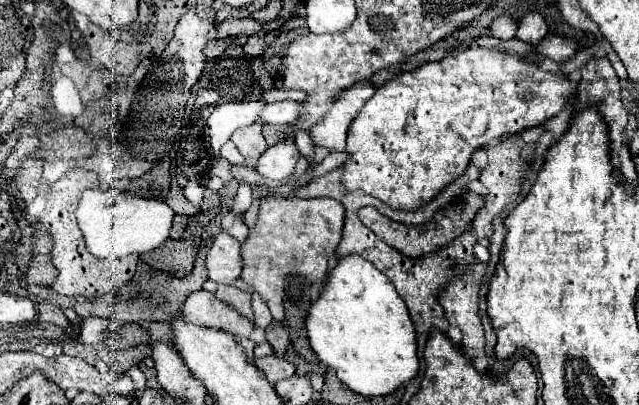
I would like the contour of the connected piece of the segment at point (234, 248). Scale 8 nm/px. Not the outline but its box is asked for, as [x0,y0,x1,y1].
[206,230,242,286]

